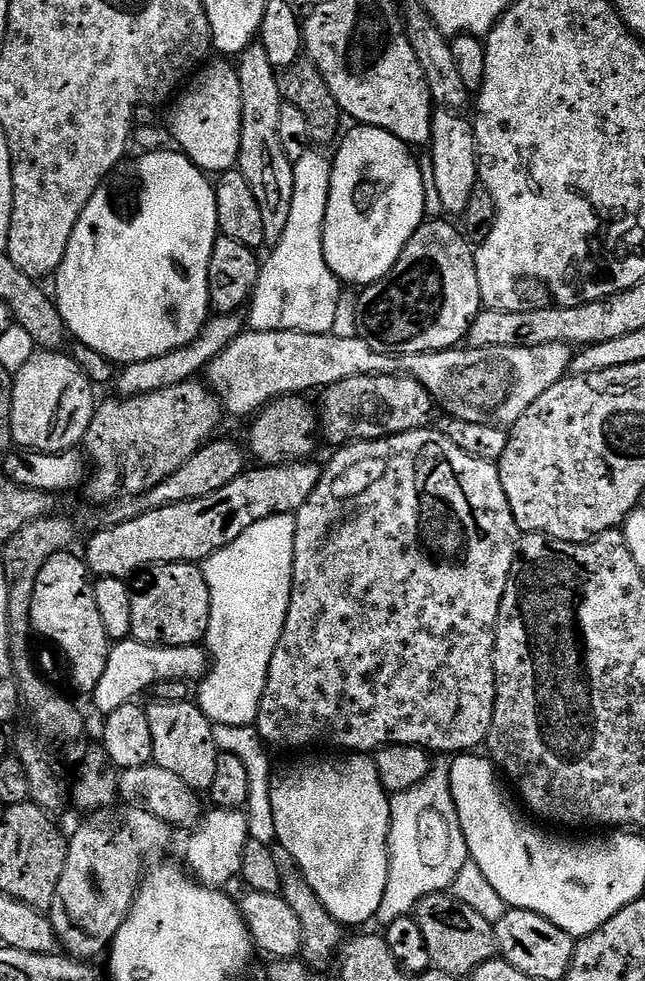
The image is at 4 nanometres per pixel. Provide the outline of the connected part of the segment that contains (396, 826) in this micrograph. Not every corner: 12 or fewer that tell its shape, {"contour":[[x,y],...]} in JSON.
{"contour":[[447,763],[391,797],[387,926],[469,863]]}

